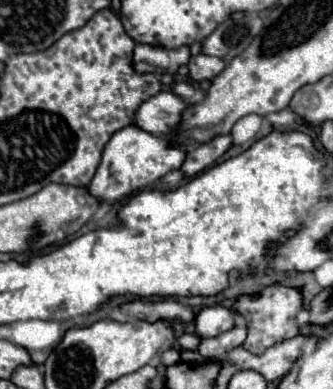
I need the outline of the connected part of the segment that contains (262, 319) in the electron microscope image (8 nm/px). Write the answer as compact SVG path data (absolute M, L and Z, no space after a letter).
M280 283L264 287L256 295L240 295L234 301L236 311L246 317L248 337L242 343L242 347L254 355L262 355L268 347L272 347L276 341L286 341L298 335L298 311L304 305L302 291L298 287L284 287Z

